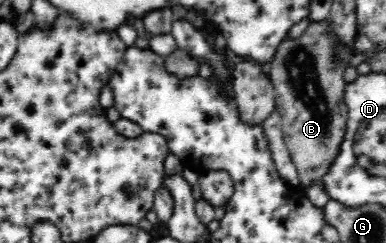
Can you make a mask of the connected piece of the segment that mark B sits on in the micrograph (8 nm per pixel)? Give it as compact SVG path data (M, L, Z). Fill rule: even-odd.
M332 18L312 21L299 38L286 38L265 67L270 80L277 90L277 111L281 114L283 129L282 140L291 161L298 169L301 185L307 188L319 183L329 172L334 160L340 154L341 144L345 137L349 120L348 107L345 101L346 80L344 70L350 66L350 60L356 54L353 46L346 45L336 31L336 23Z

